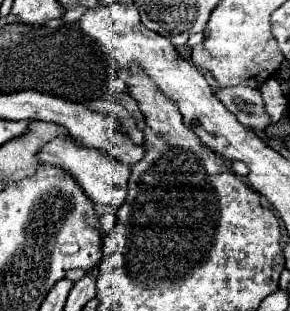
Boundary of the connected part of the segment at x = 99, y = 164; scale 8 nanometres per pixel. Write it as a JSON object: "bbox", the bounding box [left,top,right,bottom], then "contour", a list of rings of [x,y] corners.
{"bbox":[38,139,130,207],"contour":[[[52,139],[50,143],[46,143],[40,149],[38,157],[40,157],[40,161],[56,165],[62,171],[66,171],[70,177],[74,177],[74,181],[82,187],[82,191],[88,197],[92,197],[92,201],[102,203],[102,205],[112,205],[112,207],[122,205],[122,201],[126,197],[126,189],[128,189],[128,177],[130,177],[128,165],[116,163],[114,159],[100,155],[100,151],[96,151],[96,149],[76,147],[76,143],[72,143],[72,139]]]}

